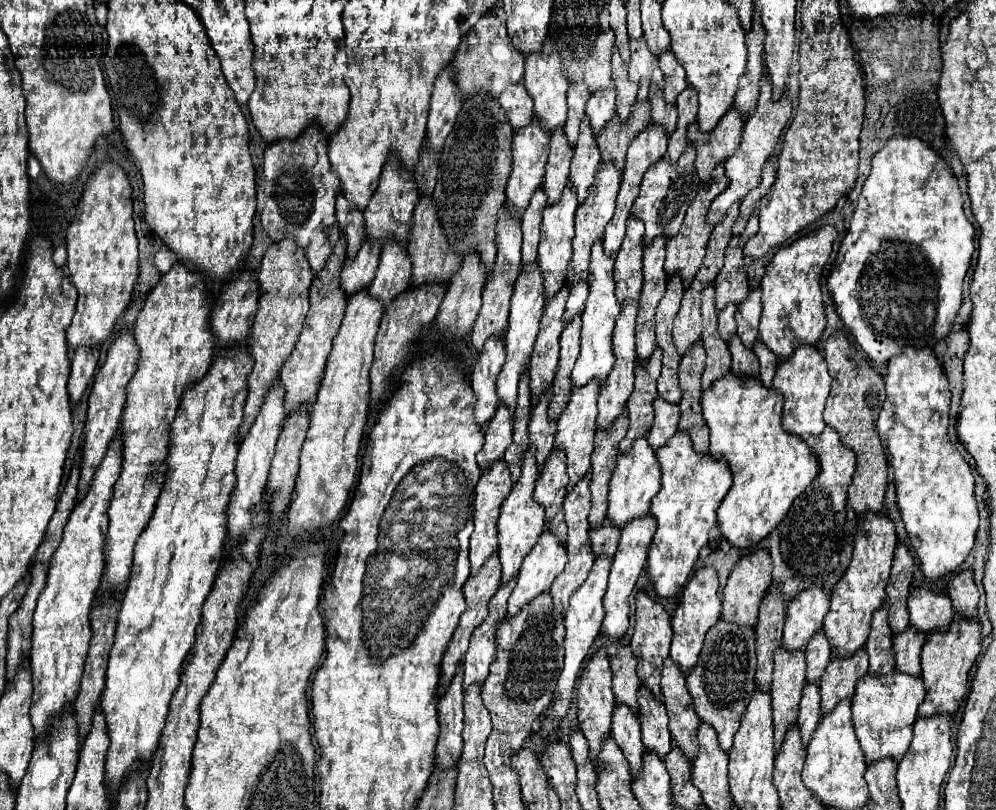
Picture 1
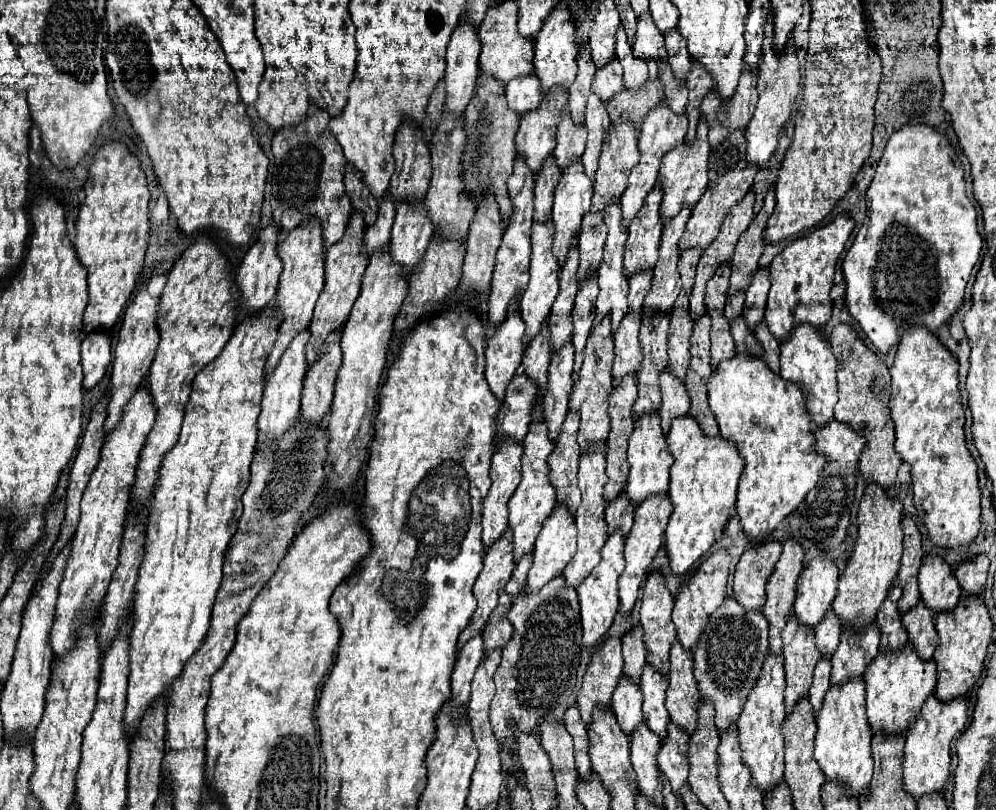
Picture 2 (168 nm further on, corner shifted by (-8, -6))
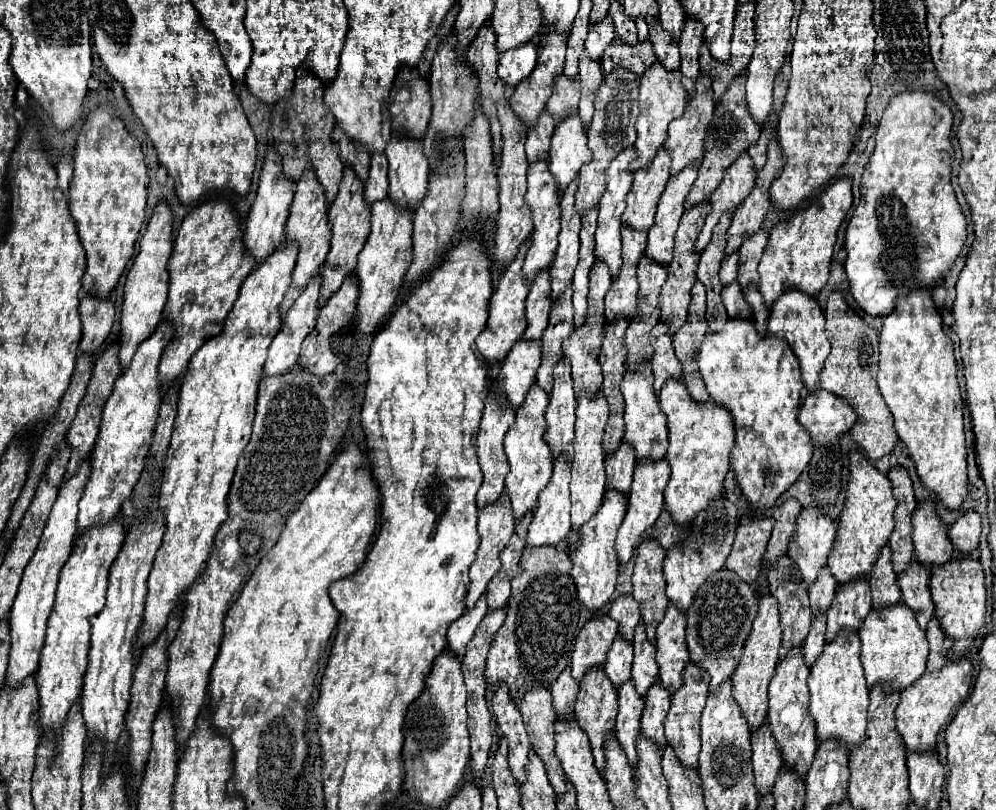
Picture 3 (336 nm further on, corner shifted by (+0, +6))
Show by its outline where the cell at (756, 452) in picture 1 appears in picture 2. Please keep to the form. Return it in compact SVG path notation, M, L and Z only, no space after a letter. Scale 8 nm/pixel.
M737 352L737 356L731 360L721 360L713 370L707 382L707 394L721 434L737 444L737 450L745 460L745 468L739 480L737 514L745 534L759 542L767 538L777 528L777 524L805 500L809 490L815 488L825 466L825 456L815 452L815 436L811 432L813 424L805 408L803 392L797 384L787 382L779 374L771 372L759 356Z

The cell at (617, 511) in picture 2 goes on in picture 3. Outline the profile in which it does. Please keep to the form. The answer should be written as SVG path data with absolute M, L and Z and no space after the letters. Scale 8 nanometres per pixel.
M625 442L617 448L617 452L607 454L605 458L605 470L607 470L607 490L615 490L621 494L629 494L631 480L633 480L633 470L635 470L635 460L633 460L633 450Z

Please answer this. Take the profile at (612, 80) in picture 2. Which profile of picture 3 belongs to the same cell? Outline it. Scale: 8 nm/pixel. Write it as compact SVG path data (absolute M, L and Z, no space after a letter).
M609 16L603 18L601 22L597 22L595 26L591 26L589 36L585 40L585 50L587 50L589 58L601 60L605 50L611 46L613 38L615 38L615 28L613 28L613 22Z

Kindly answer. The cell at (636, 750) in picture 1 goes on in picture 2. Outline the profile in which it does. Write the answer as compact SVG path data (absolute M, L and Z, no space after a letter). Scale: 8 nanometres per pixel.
M623 676L613 692L611 708L625 734L631 734L635 726L639 726L639 722L643 720L641 702L643 702L643 694L641 694L639 684Z

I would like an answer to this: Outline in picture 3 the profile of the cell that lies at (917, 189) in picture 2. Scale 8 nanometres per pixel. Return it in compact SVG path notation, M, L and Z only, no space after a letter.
M913 90L891 98L875 134L875 152L861 180L861 202L845 232L845 272L855 302L873 318L887 316L899 296L915 290L933 290L953 270L965 240L967 220L951 186L951 126L953 114L937 96Z

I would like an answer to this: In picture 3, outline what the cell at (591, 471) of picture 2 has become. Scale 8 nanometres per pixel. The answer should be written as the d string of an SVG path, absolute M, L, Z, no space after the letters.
M599 392L595 398L587 398L587 396L579 398L575 414L577 414L577 422L575 422L575 440L573 440L575 458L571 464L571 502L573 502L571 524L573 524L573 532L579 532L579 528L585 522L589 522L593 514L597 514L605 496L605 452L601 448L601 440L609 418L609 406L603 392Z

